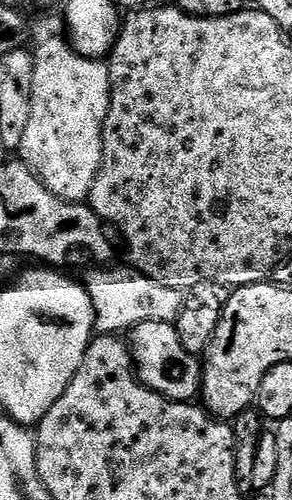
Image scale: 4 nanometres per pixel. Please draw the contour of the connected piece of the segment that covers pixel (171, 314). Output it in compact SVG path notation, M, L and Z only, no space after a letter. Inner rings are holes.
M99 266L91 272L85 279L85 287L89 298L95 307L95 326L100 333L103 334L123 334L128 330L136 328L141 322L165 322L166 324L174 324L175 319L181 314L183 309L183 301L185 292L182 288L174 288L173 286L161 286L161 282L153 282L153 278L149 278L145 274L137 271L126 270L122 272L116 266Z

